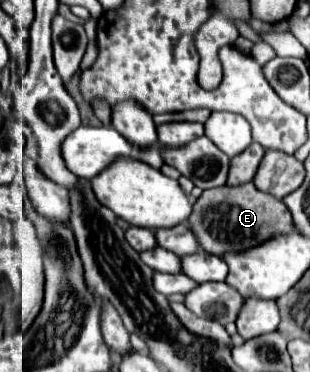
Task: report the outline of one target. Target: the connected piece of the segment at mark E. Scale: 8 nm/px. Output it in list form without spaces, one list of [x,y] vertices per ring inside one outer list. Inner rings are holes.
[[[253,183],[237,185],[237,187],[215,187],[203,191],[203,195],[193,205],[193,215],[189,217],[189,227],[197,233],[201,247],[211,255],[225,253],[241,253],[253,249],[275,235],[293,233],[293,217],[283,201],[273,197],[271,193],[259,191]]]

